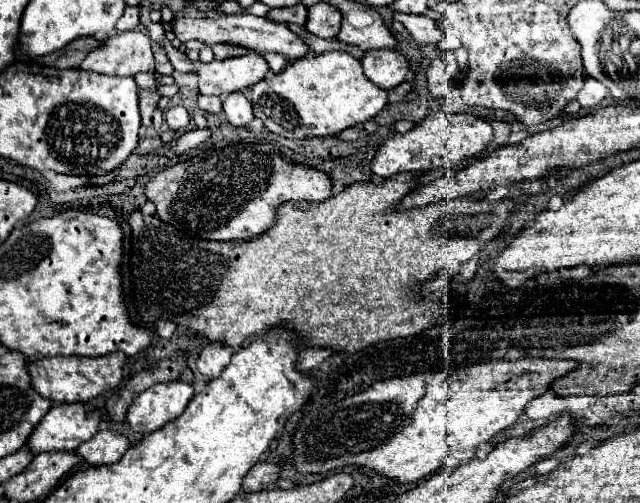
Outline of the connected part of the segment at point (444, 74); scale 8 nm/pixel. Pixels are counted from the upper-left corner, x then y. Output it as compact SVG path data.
M452 51L440 52L428 69L428 91L432 97L444 100L448 89L455 87L454 75L458 71Z

